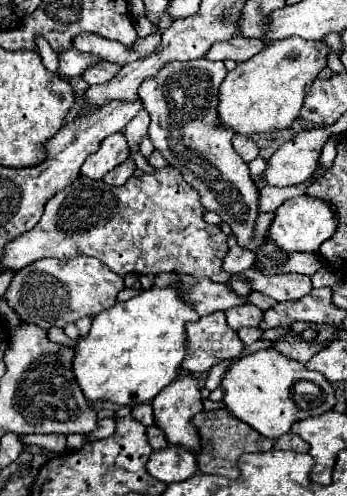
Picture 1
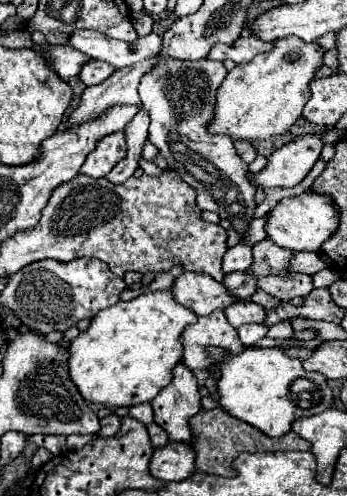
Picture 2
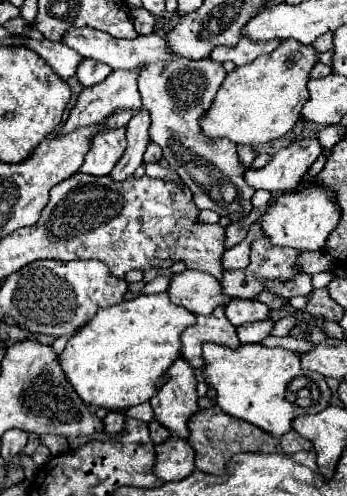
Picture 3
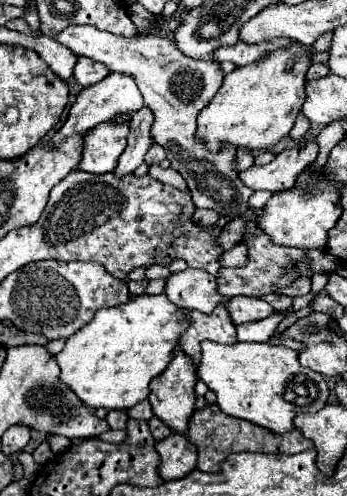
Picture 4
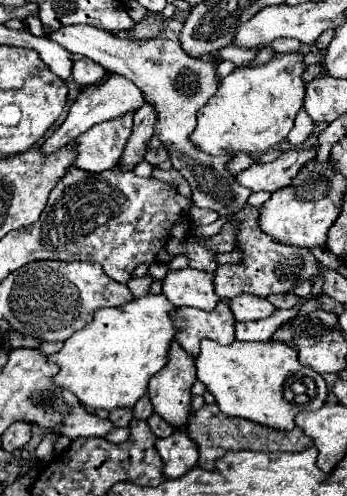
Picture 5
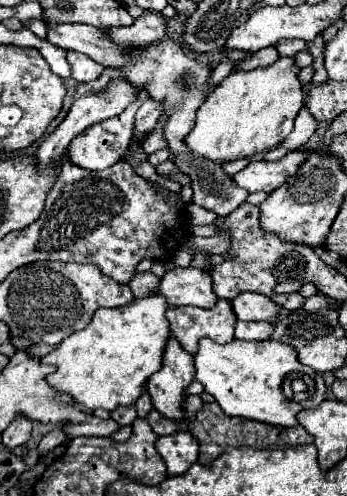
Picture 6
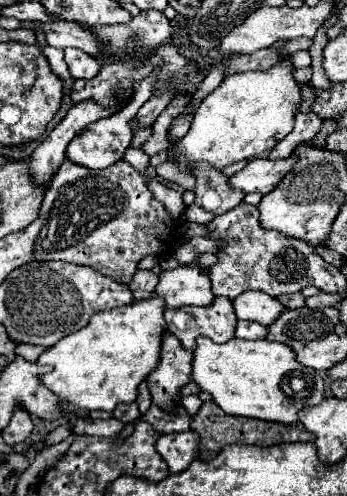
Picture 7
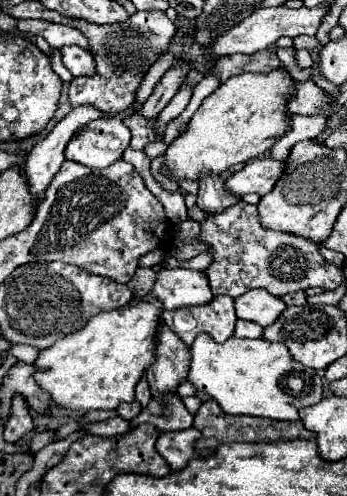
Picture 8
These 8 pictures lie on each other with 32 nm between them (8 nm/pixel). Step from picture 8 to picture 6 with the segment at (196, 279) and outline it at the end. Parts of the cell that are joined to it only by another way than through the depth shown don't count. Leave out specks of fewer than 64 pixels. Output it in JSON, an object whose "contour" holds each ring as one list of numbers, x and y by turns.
{"contour":[[174,268,160,280,160,294,166,296,170,306,198,306,212,308,218,296,212,292,212,276,206,270]]}

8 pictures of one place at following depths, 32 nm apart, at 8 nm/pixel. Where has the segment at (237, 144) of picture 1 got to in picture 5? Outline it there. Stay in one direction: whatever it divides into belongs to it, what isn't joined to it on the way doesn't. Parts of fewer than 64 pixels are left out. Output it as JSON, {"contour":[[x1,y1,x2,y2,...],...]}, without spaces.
{"contour":[[238,152,238,154,236,154,236,158,228,164,228,170,230,170,232,174,238,174,238,172,246,170,252,162,254,162,254,158,252,158,250,154,246,154,246,152]]}

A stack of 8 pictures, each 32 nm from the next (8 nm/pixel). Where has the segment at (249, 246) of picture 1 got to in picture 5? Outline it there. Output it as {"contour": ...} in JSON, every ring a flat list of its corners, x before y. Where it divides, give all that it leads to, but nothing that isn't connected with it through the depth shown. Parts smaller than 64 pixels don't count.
{"contour":[[84,24,60,28,50,34,54,42,70,50,72,54,88,56,90,60,108,68,108,72,128,76,144,94,144,102,152,104,156,110,156,126,154,134,168,150,168,158,172,166,188,180,192,188,192,202,198,208,210,208,224,218,232,218,246,206,248,196,252,194,248,188,240,186,236,176,228,172,230,154,210,156,196,148,190,140,190,134,196,128,198,110,216,94,220,86,220,78,214,62,204,62,182,52,180,44,168,38,150,38,150,40,130,40,120,38,112,32,104,32,98,28,90,28]]}

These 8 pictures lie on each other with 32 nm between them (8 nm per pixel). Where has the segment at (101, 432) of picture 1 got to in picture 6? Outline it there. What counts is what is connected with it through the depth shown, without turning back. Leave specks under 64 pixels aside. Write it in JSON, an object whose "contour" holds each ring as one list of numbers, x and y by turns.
{"contour":[[120,406,120,408,116,408,116,410,110,414,110,418,112,418,114,422,118,422,120,426,128,426,128,424,132,424,132,420,136,418,136,408,134,408,134,406]]}

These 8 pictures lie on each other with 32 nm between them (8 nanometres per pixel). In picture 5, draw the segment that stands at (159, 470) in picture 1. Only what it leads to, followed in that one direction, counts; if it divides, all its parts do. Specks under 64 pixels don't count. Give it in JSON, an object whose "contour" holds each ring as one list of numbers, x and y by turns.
{"contour":[[174,432,164,440,156,440,156,450,164,462,164,478,174,480,190,472,198,462,198,448,186,432]]}

